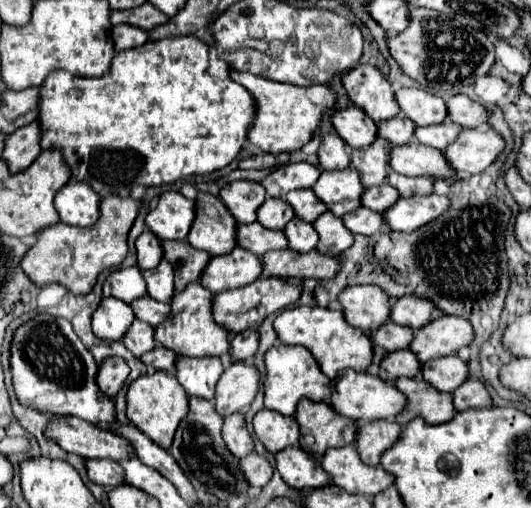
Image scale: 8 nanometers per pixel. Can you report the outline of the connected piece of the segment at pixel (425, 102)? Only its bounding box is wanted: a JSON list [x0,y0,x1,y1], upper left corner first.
[396,89,446,127]

